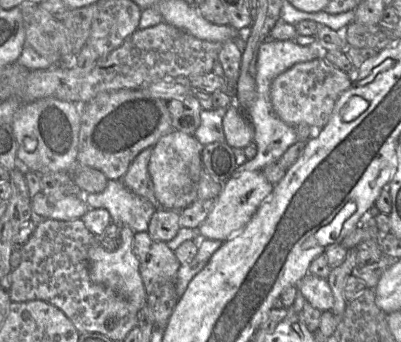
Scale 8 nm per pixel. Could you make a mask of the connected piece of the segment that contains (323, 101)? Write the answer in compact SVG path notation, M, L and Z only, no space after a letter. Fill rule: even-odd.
M324 58L295 64L278 75L271 84L271 101L277 116L287 124L306 123L315 131L328 122L339 97L352 85L349 73Z

